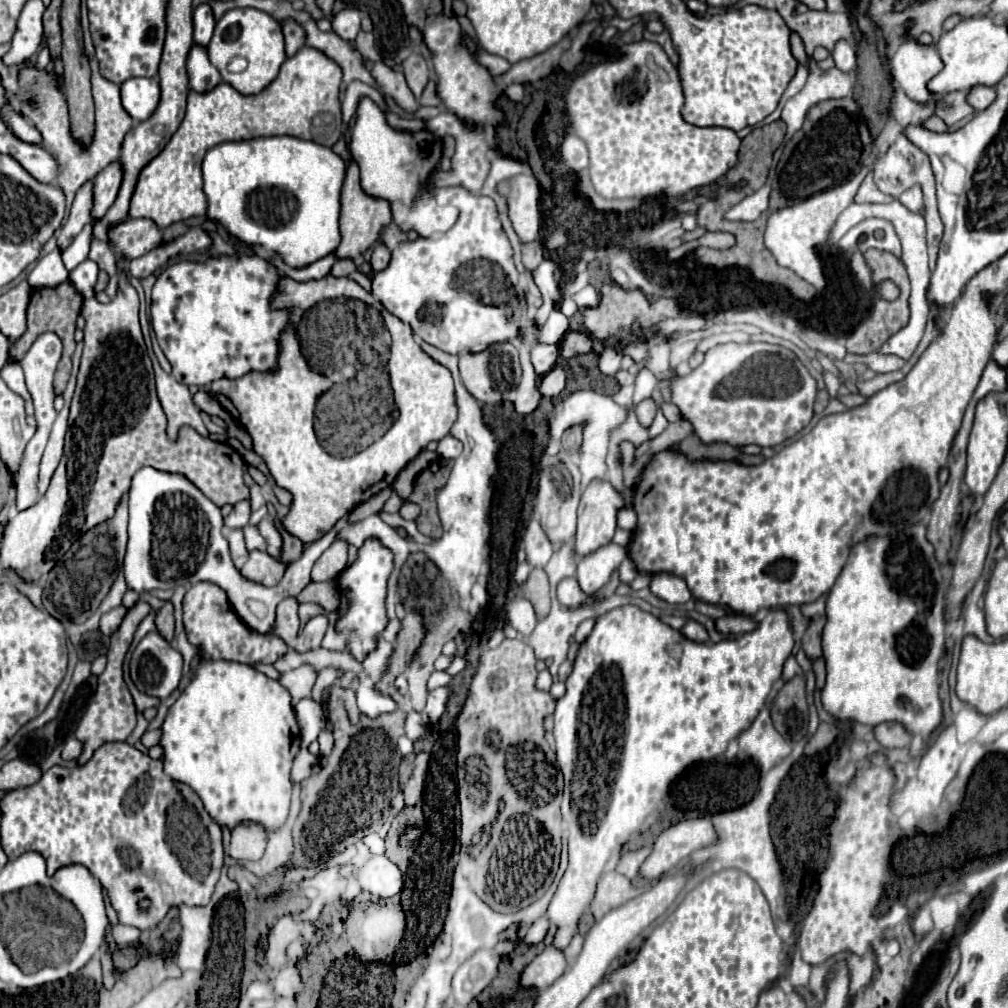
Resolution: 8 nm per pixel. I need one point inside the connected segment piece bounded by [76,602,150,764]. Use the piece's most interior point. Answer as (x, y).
(111, 716)

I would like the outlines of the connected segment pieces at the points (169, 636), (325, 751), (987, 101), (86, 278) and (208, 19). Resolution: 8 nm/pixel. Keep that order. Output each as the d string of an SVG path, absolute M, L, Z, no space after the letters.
M166 602L154 616L154 622L156 622L156 628L160 632L160 636L168 642L174 640L174 616L172 616L172 604Z
M324 728L324 730L320 732L320 736L318 736L318 742L320 742L320 752L322 752L322 756L328 756L330 750L332 750L332 746L334 746L332 730L330 730L330 728Z
M974 86L968 92L968 102L976 112L986 110L994 100L996 100L996 88L990 86Z
M84 260L78 268L70 272L70 282L84 296L84 300L94 296L96 278L98 278L98 266L92 260Z
M200 4L194 10L194 42L198 46L206 46L212 38L212 30L214 30L212 8L208 4Z

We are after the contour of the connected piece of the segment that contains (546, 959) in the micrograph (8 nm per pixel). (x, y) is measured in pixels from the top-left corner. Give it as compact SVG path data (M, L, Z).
M546 946L542 954L538 954L534 958L532 964L526 966L522 978L520 978L520 986L536 986L536 988L546 988L550 986L556 978L560 978L560 974L564 974L568 962L566 956L560 948L556 946Z

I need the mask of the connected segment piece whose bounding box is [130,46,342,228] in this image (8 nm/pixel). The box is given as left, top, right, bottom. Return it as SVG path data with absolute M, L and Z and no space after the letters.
M304 46L296 52L296 56L288 58L282 64L278 78L258 96L244 96L226 82L220 82L214 90L206 94L198 94L192 90L188 94L188 108L180 128L174 132L166 148L140 174L140 180L130 202L130 218L152 218L160 228L166 228L174 222L192 216L204 216L206 196L202 192L202 160L208 148L214 148L220 142L238 142L260 136L294 136L302 140L314 140L328 148L334 146L342 138L342 114L338 100L340 82L342 82L340 66L336 66L336 62L332 62L332 58L328 58L326 54L320 54L320 50Z

